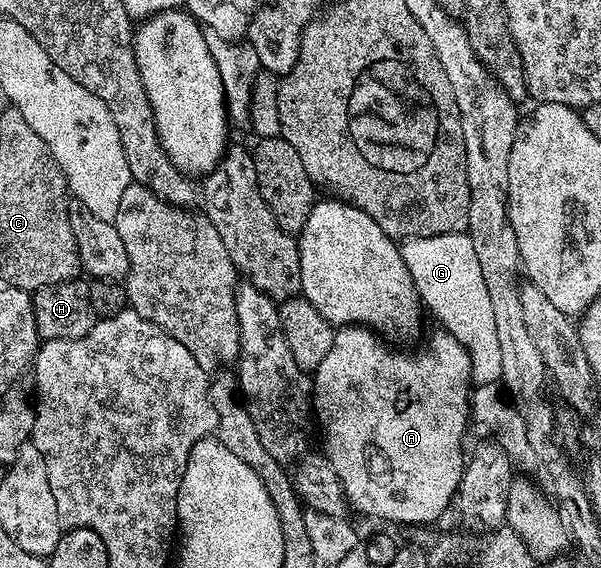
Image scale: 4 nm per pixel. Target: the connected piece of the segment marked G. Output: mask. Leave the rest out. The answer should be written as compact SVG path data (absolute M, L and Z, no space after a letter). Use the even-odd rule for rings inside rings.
M467 232L447 233L446 235L430 235L429 237L409 237L399 242L400 254L402 261L406 263L406 269L410 271L410 277L414 279L414 285L420 295L421 302L429 314L440 320L439 326L450 335L454 335L454 339L458 339L458 343L462 343L462 347L466 347L466 351L470 355L470 371L472 372L472 381L477 386L484 384L494 384L500 381L502 375L502 354L500 345L498 344L498 330L494 324L494 306L490 303L490 291L486 291L486 279L482 279L482 267L478 264L478 254L474 252L474 243Z

